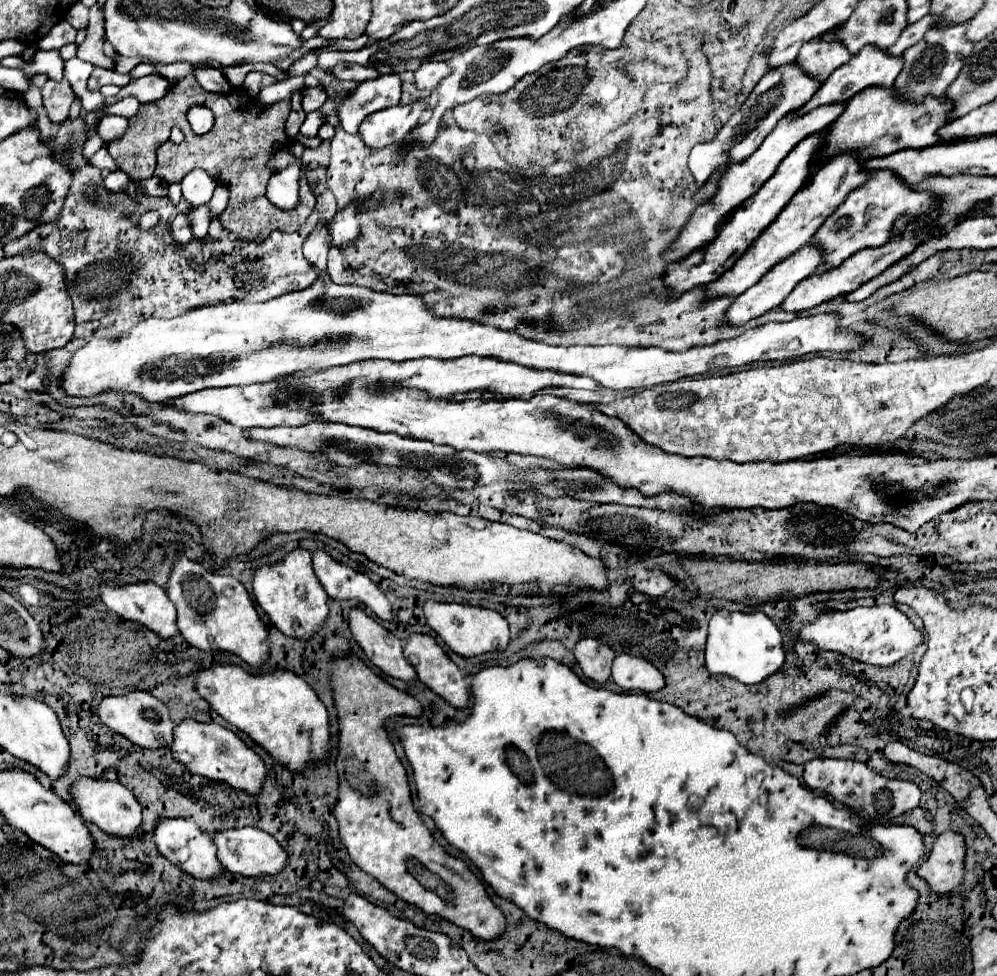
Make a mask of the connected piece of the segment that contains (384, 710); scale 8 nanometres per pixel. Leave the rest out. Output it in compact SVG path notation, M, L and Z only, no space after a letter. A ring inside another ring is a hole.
M356 657L332 661L332 689L338 709L340 751L336 769L340 775L340 801L334 815L340 825L340 839L352 861L366 873L374 875L386 889L396 893L424 913L440 915L442 919L470 931L484 941L496 941L506 931L506 917L486 895L482 881L462 861L448 855L434 839L412 805L406 769L394 751L386 733L386 723L392 717L420 717L422 705L408 693L398 691L376 673L372 673ZM408 859L418 859L428 871L440 875L454 891L454 903L446 903L436 893L424 889L406 869Z

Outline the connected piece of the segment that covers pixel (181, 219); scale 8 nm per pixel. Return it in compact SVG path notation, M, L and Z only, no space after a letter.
M178 215L176 219L172 219L170 231L172 231L174 241L178 241L178 245L186 245L186 241L192 239L192 229L188 225L188 215Z

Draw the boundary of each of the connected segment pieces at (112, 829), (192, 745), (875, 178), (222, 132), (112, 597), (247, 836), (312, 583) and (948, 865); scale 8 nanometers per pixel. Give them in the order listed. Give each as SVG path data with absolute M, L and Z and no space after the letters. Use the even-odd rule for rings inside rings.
M80 777L72 785L72 795L74 795L74 805L78 807L80 815L86 821L96 823L108 835L128 837L130 839L130 837L138 837L142 833L140 831L140 825L142 825L142 805L134 797L134 793L130 789L126 789L124 785L120 785L116 781L102 781L102 779Z
M182 721L174 729L174 743L170 747L172 757L182 763L190 773L208 777L212 781L228 783L234 789L240 789L244 793L260 793L266 767L264 761L246 747L246 743L232 733L230 729L224 729L222 725L214 723L198 723L198 721Z
M874 171L872 177L868 177L868 181L864 185L860 185L860 189L854 189L844 199L844 203L840 203L840 207L814 233L812 245L820 245L820 249L824 249L824 261L820 263L818 273L838 267L842 261L846 261L850 255L854 255L860 249L886 245L896 217L900 217L904 213L922 215L928 209L932 209L934 205L936 205L936 201L932 201L932 195L928 195L924 191L912 191L894 173Z
M188 75L180 81L176 81L166 97L154 103L142 103L140 111L130 117L130 123L146 123L154 121L154 125L168 125L168 127L180 127L186 135L180 145L174 145L172 149L158 149L158 167L156 177L164 183L180 183L186 173L190 173L194 167L202 167L210 177L220 181L230 189L230 199L226 211L220 215L220 223L226 231L234 233L242 241L264 241L270 237L272 231L298 231L298 227L304 225L308 215L314 211L314 201L302 201L302 205L294 211L282 211L276 205L272 205L266 199L266 183L276 173L274 169L268 169L268 161L272 153L278 149L284 149L288 145L288 133L286 133L286 119L290 115L290 101L278 101L266 111L240 111L242 93L232 91L230 95L218 95L204 91L194 75ZM190 105L206 105L214 111L216 123L212 131L206 135L196 135L190 129L190 123L186 119L186 111Z
M136 583L136 585L126 585L126 587L116 587L116 585L102 585L102 601L104 605L114 611L116 615L120 615L122 619L128 621L136 621L140 625L144 625L146 629L154 631L158 637L168 639L168 637L176 637L180 635L178 627L176 627L176 609L172 605L172 601L168 599L166 591L162 587L158 587L156 583Z
M242 827L242 829L228 829L212 835L212 841L218 847L220 863L230 871L242 877L262 877L262 875L276 875L288 865L288 853L282 845L270 835L256 827Z
M294 549L292 553L286 555L284 563L256 569L252 585L254 585L254 597L256 597L258 605L268 613L270 621L284 635L308 641L324 627L328 613L330 613L330 607L328 607L330 599L312 569L310 551Z
M946 831L936 839L934 849L918 867L918 875L930 883L934 893L948 893L964 879L964 857L964 835L956 831Z

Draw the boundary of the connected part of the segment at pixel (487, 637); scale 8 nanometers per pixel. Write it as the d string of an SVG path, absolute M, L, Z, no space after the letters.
M426 601L424 613L428 625L442 637L442 641L460 657L478 657L490 651L506 649L510 643L510 629L508 621L490 609L482 607L470 607L470 605L458 605L458 603L436 603Z

